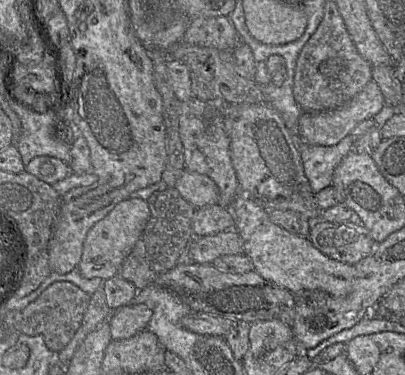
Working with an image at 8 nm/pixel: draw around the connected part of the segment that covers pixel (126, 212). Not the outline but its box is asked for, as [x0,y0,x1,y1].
[78,198,149,279]

